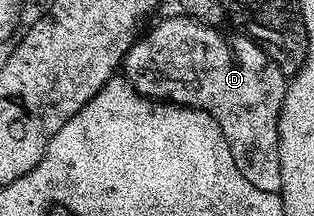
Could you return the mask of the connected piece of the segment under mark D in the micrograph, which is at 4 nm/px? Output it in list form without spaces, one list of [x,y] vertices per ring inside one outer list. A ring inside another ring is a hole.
[[[187,16],[179,17],[164,18],[148,35],[145,33],[137,37],[124,58],[123,77],[127,78],[128,83],[142,96],[154,98],[157,102],[170,102],[177,106],[204,110],[214,116],[218,128],[222,128],[226,136],[228,147],[234,156],[234,164],[238,164],[238,172],[242,172],[242,176],[246,176],[246,180],[250,180],[254,188],[279,194],[282,188],[282,168],[278,124],[284,93],[288,90],[285,71],[255,38],[239,36],[240,38],[231,42],[223,34],[223,29]]]

